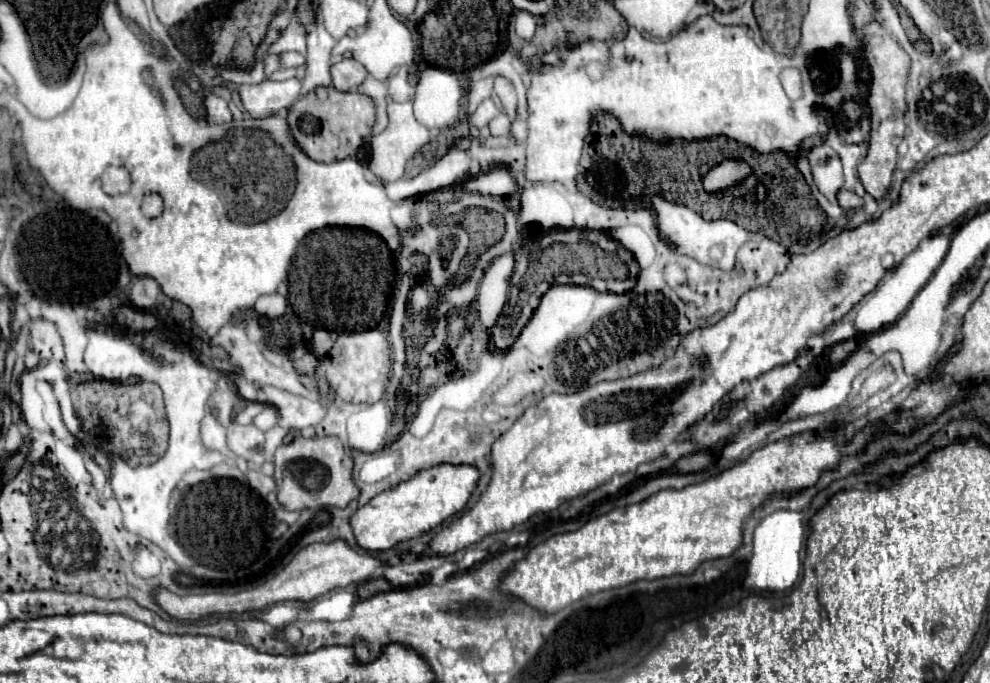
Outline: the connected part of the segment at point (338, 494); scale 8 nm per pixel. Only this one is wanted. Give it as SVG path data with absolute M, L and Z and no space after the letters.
M296 437L292 443L276 449L274 455L274 481L278 503L286 511L304 511L310 507L348 507L358 499L360 489L354 483L354 461L346 455L338 437Z

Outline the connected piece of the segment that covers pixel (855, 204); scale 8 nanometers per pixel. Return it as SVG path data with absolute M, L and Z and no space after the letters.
M840 189L840 193L838 193L838 203L840 203L840 207L842 209L860 209L862 205L864 205L864 201L856 195L856 193L852 193L852 191L846 191L846 189Z

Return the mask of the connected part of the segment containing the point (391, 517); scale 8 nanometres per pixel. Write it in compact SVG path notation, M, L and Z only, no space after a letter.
M440 465L428 471L420 471L420 475L400 483L392 491L376 495L370 503L356 511L356 515L352 515L352 527L356 531L358 545L370 551L386 551L402 541L430 531L444 519L464 509L478 477L480 473L468 465Z

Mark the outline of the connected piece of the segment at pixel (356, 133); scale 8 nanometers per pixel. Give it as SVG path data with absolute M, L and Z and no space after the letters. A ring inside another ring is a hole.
M318 87L296 101L288 113L290 131L300 143L300 149L322 163L340 161L358 153L364 139L372 133L376 123L376 107L368 95L356 91L336 91L334 87ZM326 91L326 97L324 97Z

